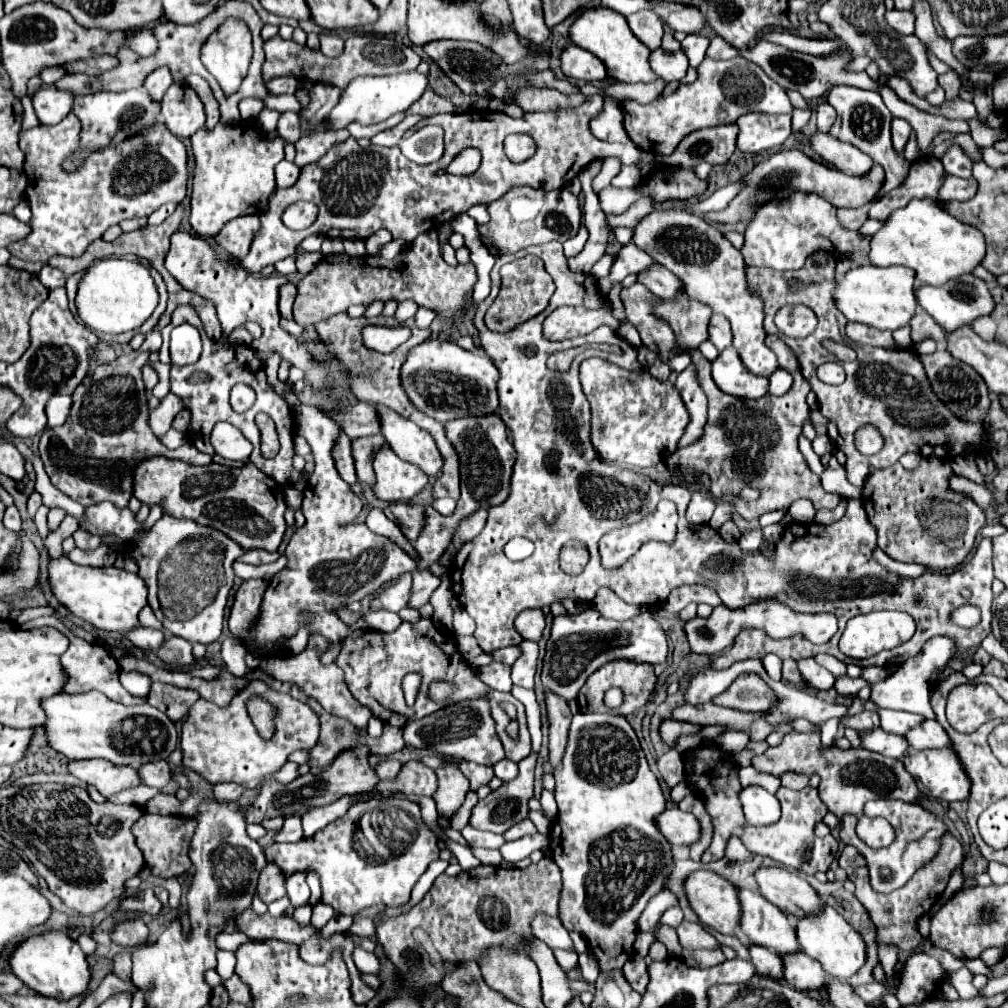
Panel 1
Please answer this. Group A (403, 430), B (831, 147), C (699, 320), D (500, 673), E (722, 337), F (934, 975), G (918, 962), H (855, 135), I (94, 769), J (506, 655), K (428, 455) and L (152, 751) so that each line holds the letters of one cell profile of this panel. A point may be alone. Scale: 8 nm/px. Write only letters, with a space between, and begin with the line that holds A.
A K
B
C
D
E
F G
H
I
J
L

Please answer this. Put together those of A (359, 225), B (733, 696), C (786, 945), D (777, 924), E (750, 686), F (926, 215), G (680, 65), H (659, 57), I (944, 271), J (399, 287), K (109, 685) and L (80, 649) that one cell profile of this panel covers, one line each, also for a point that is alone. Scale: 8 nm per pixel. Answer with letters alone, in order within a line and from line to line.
A
B E
C D
F I
G H
J
K L

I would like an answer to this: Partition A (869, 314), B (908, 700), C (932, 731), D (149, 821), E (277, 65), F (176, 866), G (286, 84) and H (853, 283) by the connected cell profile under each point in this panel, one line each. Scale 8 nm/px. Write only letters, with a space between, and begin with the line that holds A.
A H
B
C
D F
E
G

